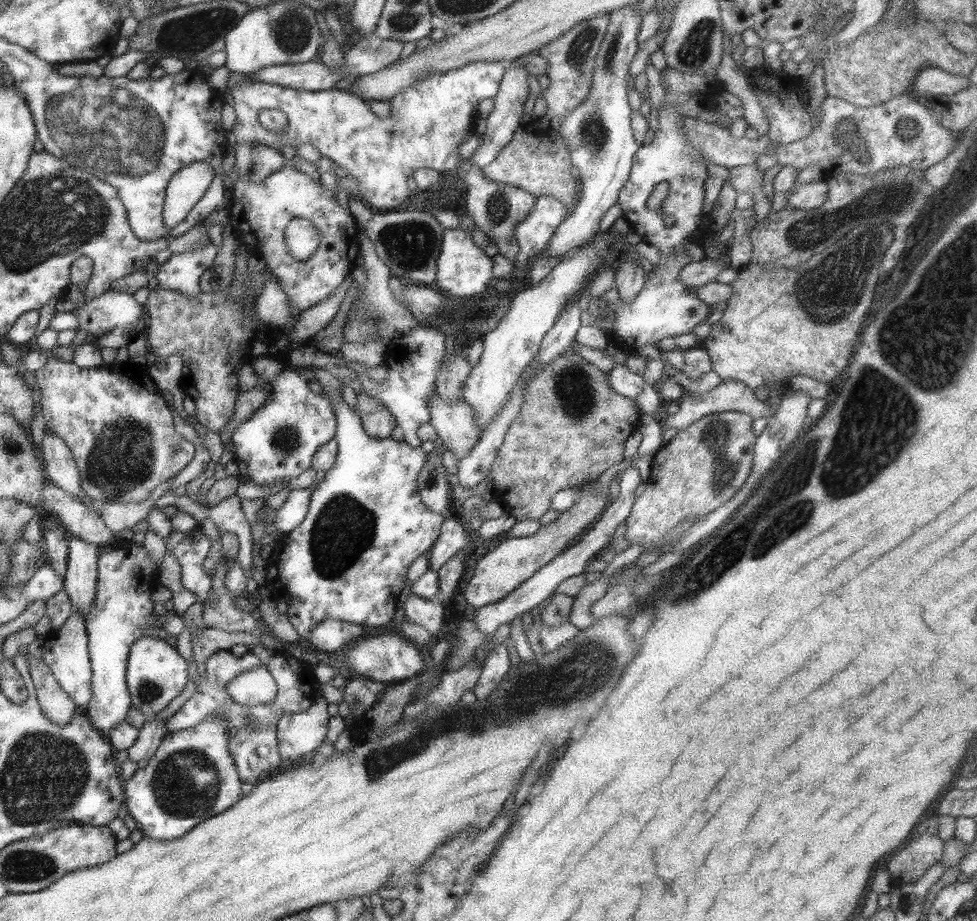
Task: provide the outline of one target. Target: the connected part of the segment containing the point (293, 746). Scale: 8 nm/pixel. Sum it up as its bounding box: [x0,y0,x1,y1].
[274,696,331,774]

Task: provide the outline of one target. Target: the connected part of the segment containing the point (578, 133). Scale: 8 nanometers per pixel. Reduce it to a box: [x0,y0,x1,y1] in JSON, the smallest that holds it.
[544,3,642,262]

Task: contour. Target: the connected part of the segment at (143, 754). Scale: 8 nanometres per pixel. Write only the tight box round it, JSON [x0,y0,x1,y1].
[128,720,166,762]

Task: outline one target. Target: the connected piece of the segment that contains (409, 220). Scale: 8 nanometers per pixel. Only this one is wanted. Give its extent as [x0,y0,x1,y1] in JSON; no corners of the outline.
[367,212,444,284]

